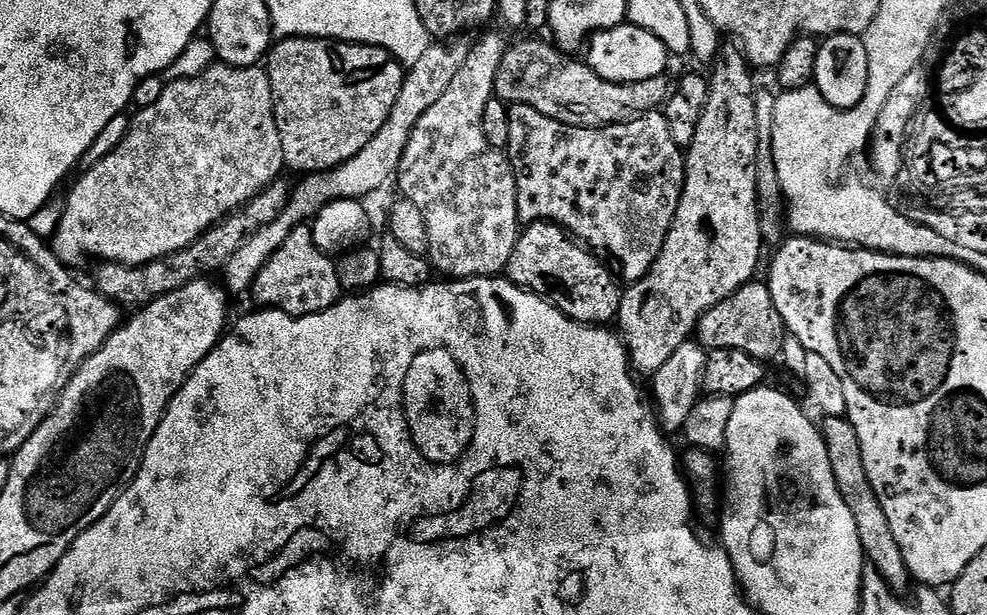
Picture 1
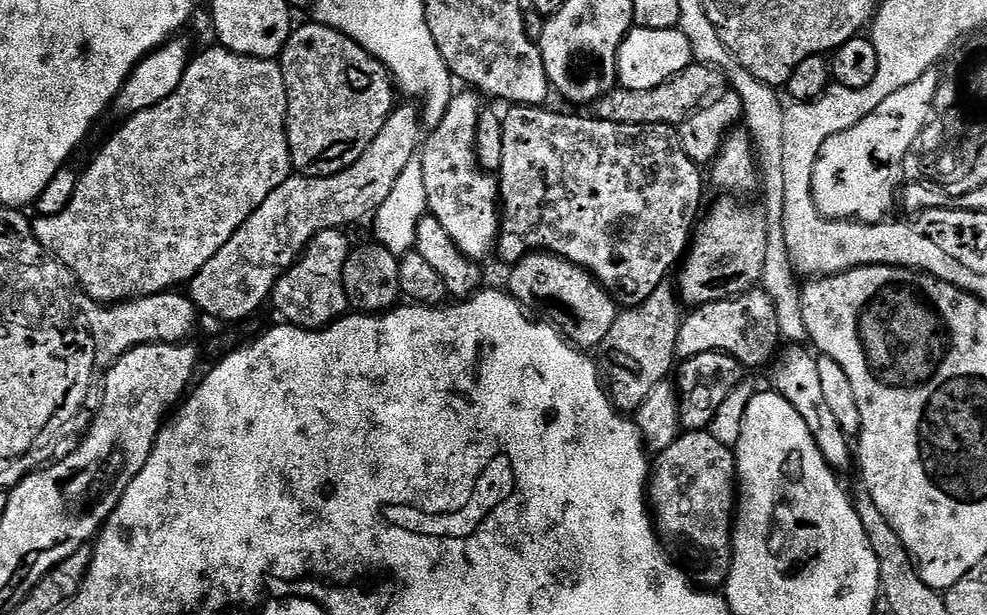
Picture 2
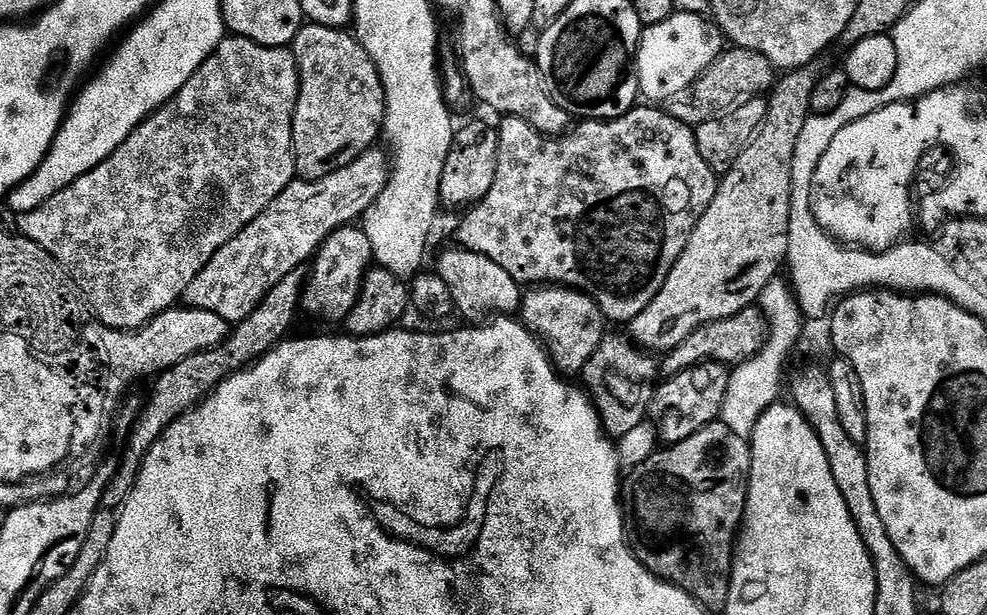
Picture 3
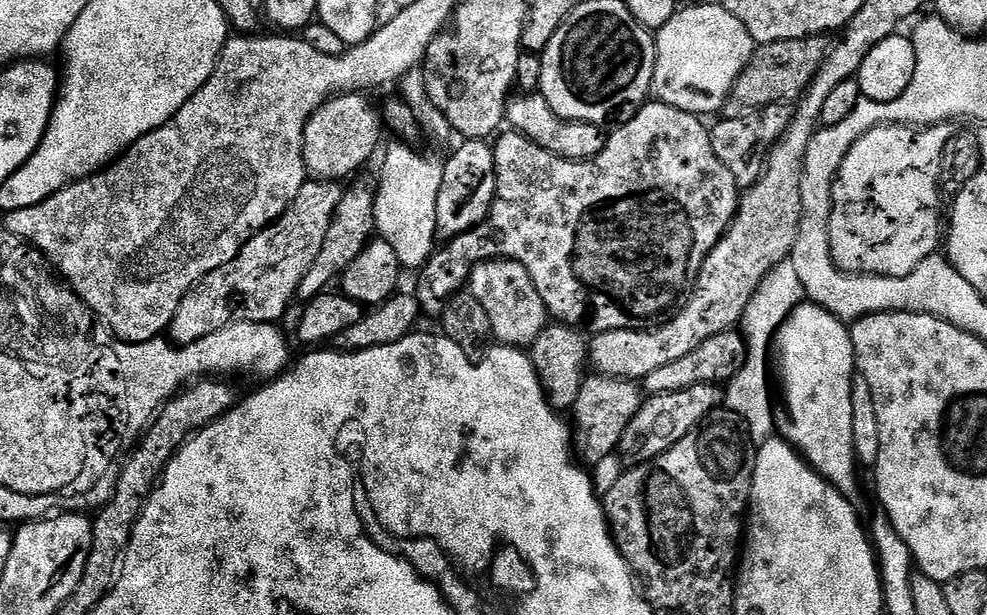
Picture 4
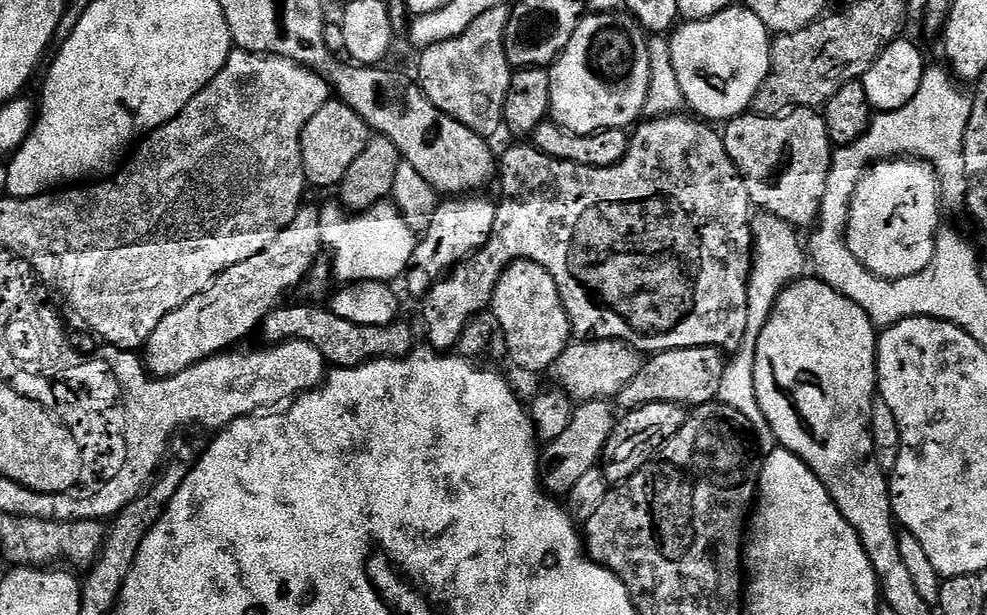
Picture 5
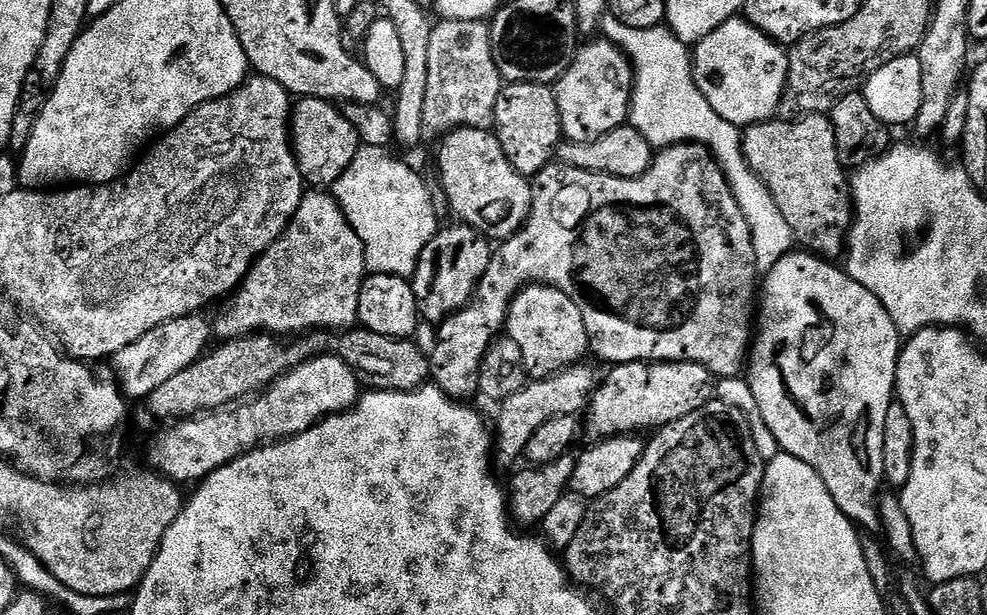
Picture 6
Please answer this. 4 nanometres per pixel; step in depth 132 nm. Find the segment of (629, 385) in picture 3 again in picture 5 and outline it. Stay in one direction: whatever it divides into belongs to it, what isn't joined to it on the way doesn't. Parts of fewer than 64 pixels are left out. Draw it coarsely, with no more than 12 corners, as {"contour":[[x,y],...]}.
{"contour":[[606,400],[572,409],[570,426],[540,452],[549,496],[567,497],[618,419]]}

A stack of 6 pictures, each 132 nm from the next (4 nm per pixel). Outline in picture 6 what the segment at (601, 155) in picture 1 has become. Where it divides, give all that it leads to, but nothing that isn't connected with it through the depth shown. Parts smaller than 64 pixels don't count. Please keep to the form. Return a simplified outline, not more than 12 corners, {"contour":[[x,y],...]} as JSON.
{"contour":[[705,144],[553,162],[430,380],[479,393],[529,284],[608,366],[745,371],[750,226]]}

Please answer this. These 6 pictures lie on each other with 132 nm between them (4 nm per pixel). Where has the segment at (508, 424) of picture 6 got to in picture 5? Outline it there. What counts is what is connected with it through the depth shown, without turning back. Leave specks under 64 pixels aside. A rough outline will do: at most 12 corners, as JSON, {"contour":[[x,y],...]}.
{"contour":[[576,340],[550,376],[573,401],[611,401],[645,357],[620,340]]}

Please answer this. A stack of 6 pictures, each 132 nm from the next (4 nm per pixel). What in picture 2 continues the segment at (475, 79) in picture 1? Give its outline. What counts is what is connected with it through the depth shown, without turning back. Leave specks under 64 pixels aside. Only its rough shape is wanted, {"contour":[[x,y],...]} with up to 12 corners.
{"contour":[[460,91],[423,137],[428,212],[480,262],[500,186],[476,157],[481,97]]}

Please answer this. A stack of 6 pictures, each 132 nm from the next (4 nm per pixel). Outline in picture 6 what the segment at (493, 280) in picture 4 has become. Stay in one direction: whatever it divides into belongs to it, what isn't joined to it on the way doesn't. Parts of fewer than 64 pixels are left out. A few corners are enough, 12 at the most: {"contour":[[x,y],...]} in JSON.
{"contour":[[529,284],[508,308],[532,380],[590,352],[582,310],[562,290]]}

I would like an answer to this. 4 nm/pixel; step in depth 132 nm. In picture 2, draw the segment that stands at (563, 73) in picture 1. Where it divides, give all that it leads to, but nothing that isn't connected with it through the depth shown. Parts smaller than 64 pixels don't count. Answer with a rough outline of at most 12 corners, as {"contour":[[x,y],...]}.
{"contour":[[689,64],[654,90],[615,87],[595,119],[679,126],[725,87],[724,73]]}

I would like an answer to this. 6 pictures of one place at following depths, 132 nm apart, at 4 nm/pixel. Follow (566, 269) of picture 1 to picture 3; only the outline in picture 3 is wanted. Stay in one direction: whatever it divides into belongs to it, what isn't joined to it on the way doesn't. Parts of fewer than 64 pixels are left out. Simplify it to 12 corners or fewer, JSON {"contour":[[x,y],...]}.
{"contour":[[532,286],[519,319],[561,373],[583,373],[606,335],[587,292]]}

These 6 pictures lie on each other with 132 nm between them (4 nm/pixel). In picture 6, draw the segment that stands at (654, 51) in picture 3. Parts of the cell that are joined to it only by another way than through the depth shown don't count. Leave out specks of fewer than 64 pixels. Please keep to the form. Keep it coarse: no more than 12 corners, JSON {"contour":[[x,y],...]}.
{"contour":[[733,18],[695,45],[706,102],[743,130],[779,113],[788,52]]}

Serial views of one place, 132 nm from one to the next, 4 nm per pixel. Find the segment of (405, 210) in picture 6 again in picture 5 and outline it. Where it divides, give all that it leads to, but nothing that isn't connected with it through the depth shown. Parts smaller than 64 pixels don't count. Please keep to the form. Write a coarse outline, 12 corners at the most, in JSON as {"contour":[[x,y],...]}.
{"contour":[[395,203],[320,208],[344,284],[399,281],[418,239]]}

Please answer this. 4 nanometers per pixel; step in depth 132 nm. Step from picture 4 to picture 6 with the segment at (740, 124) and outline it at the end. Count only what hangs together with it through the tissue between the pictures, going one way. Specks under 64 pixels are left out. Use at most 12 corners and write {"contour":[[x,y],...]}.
{"contour":[[824,114],[743,129],[793,241],[845,251],[849,173]]}

